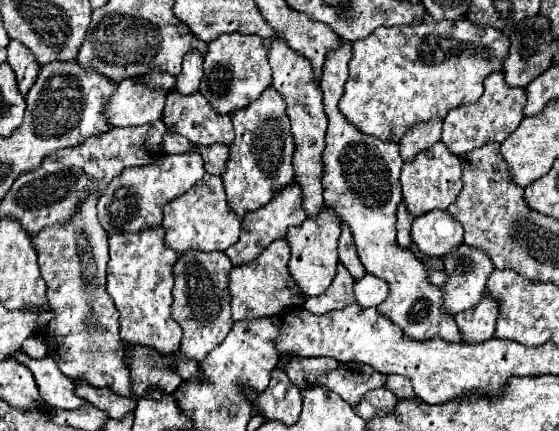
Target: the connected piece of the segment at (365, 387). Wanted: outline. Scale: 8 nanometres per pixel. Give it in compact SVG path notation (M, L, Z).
M341 364L341 368L329 372L329 376L323 376L319 386L331 388L339 396L343 396L343 400L351 408L355 408L369 390L381 388L383 384L385 376L373 372L373 368L365 364Z

